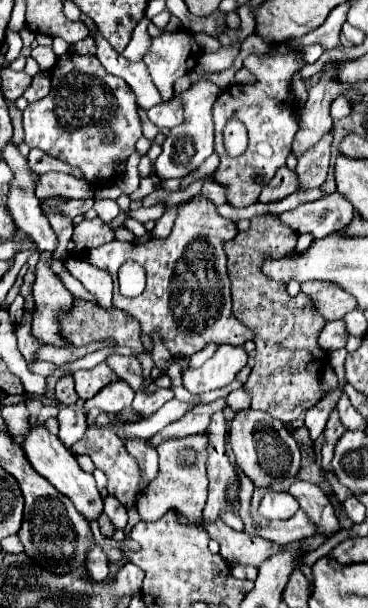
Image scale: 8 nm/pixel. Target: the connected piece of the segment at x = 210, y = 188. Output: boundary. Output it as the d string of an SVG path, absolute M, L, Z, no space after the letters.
M205 180L203 182L203 188L201 188L201 192L197 194L197 196L203 196L205 194L205 198L209 200L209 202L213 202L213 204L225 204L225 192L221 190L221 186L217 186L213 180Z

